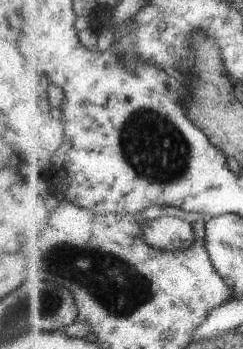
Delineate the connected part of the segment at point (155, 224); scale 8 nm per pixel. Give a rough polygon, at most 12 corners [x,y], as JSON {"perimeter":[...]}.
{"perimeter":[[179,217],[144,220],[143,240],[155,250],[189,253],[197,235]]}

